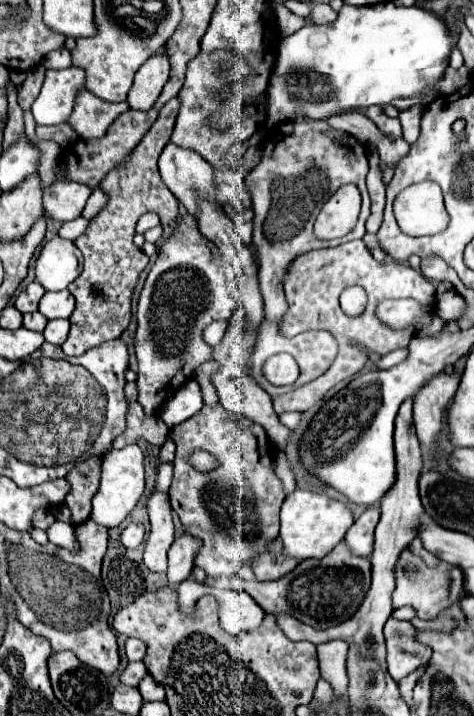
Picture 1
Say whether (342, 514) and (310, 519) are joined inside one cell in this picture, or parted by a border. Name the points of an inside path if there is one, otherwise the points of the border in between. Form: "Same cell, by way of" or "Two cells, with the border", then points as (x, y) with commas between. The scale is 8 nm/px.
Same cell, by way of (321, 511)

